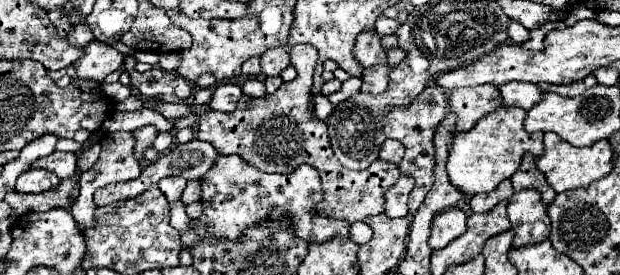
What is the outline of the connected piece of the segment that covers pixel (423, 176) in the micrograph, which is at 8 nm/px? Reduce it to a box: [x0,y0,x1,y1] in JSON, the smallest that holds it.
[383,87,449,215]

